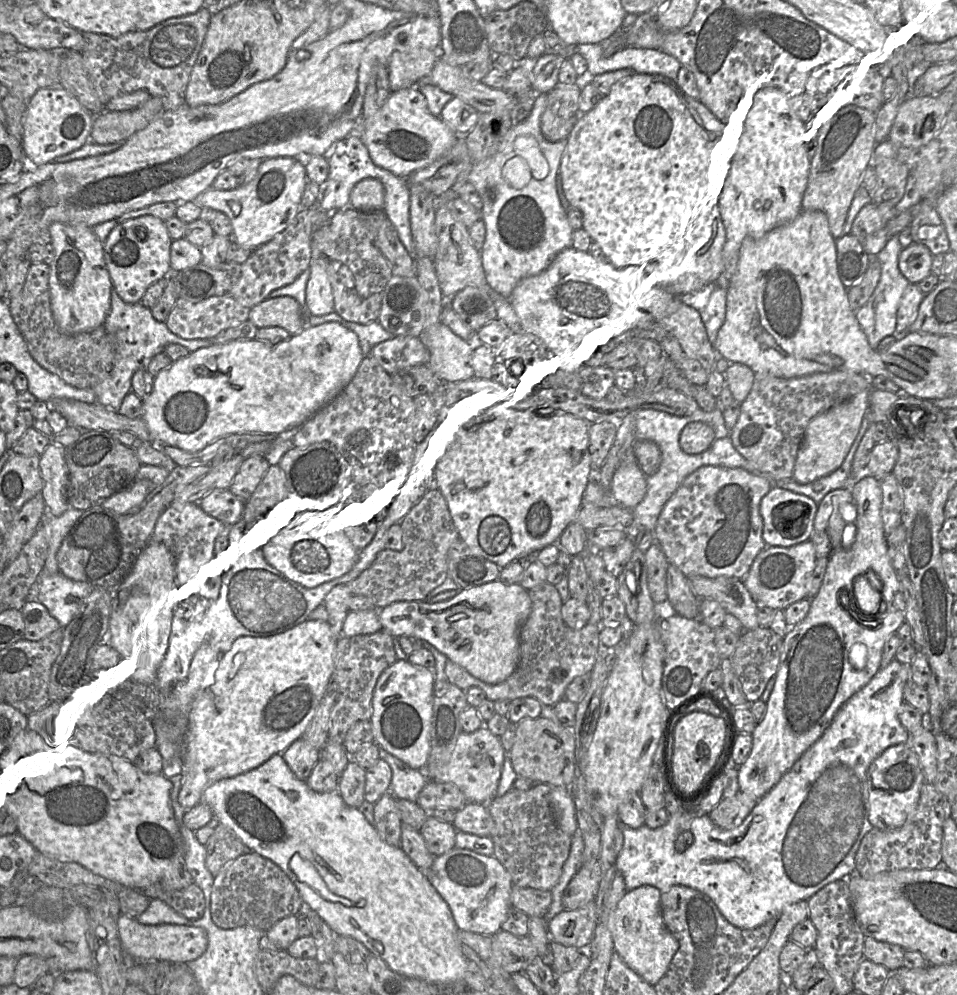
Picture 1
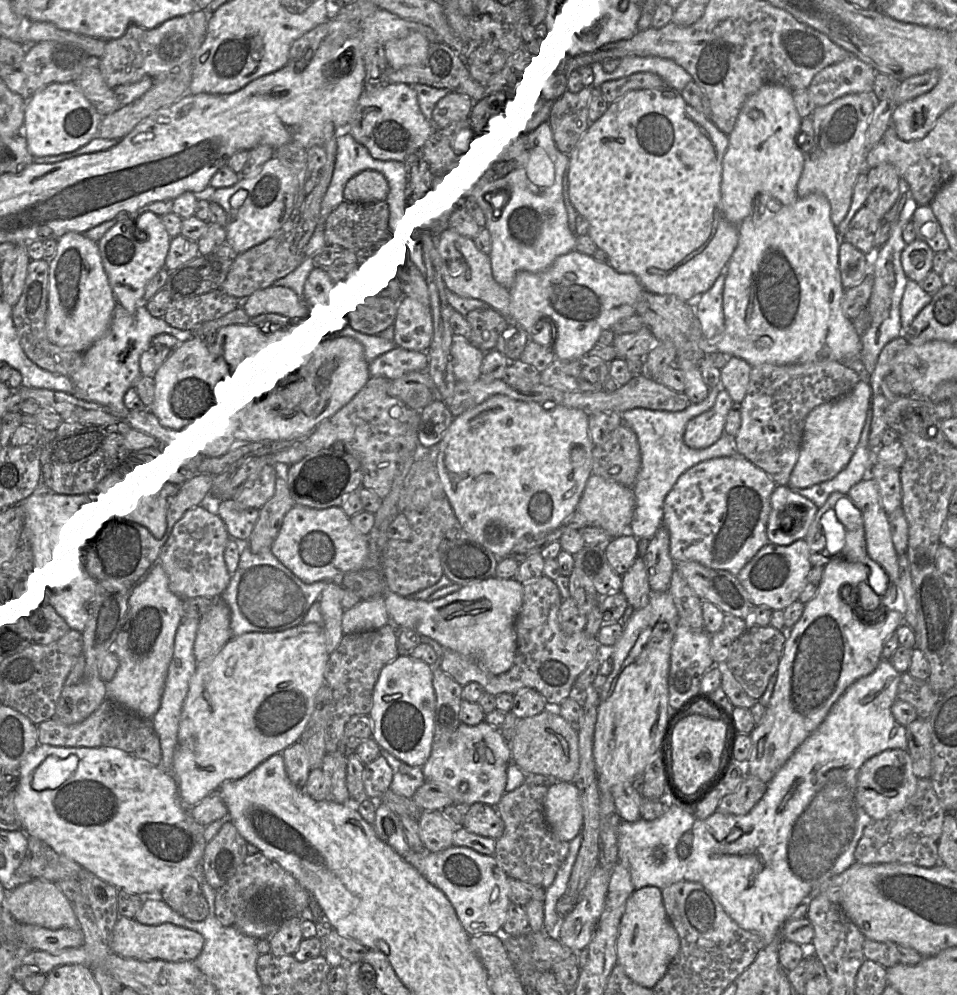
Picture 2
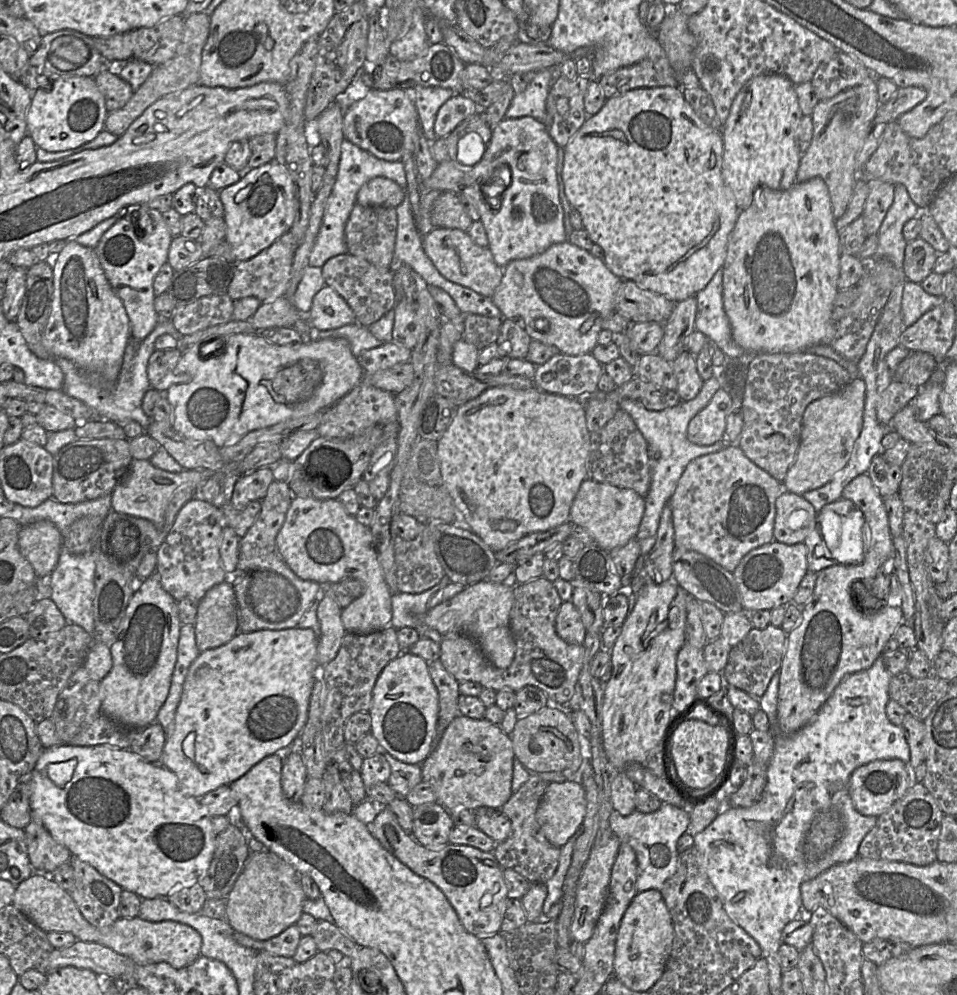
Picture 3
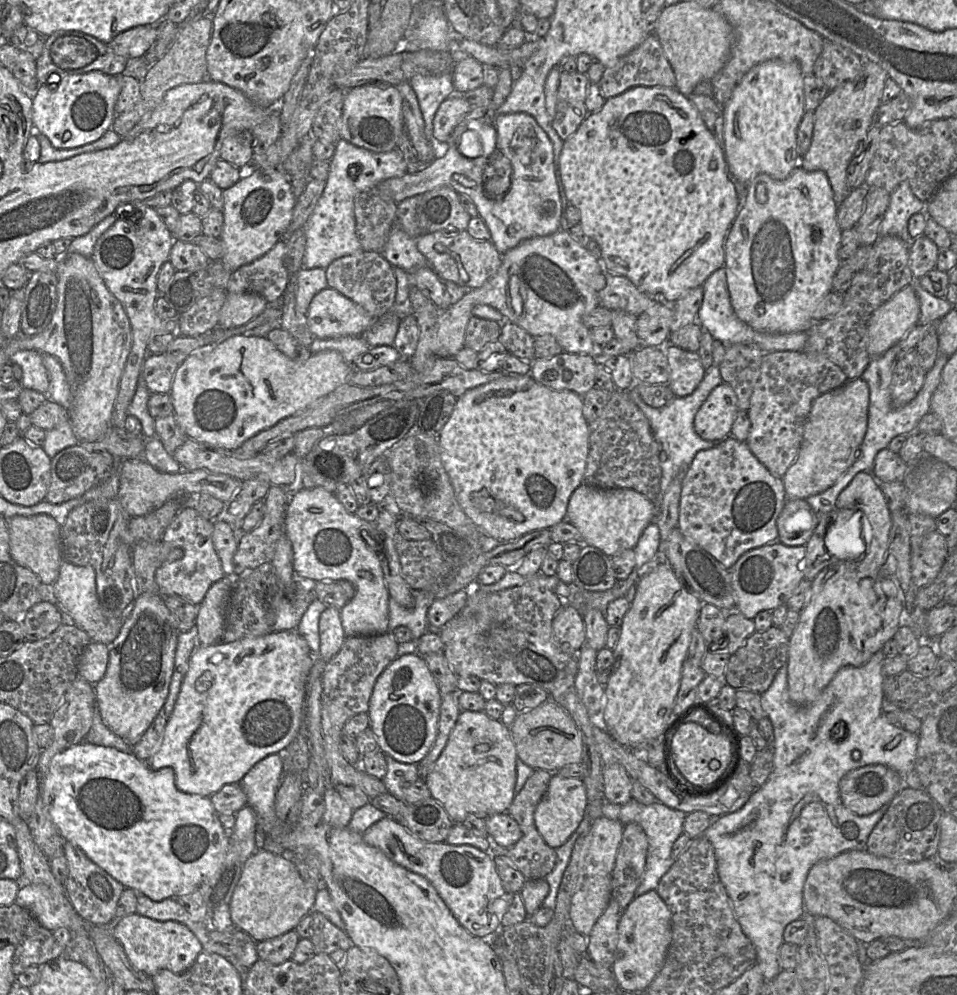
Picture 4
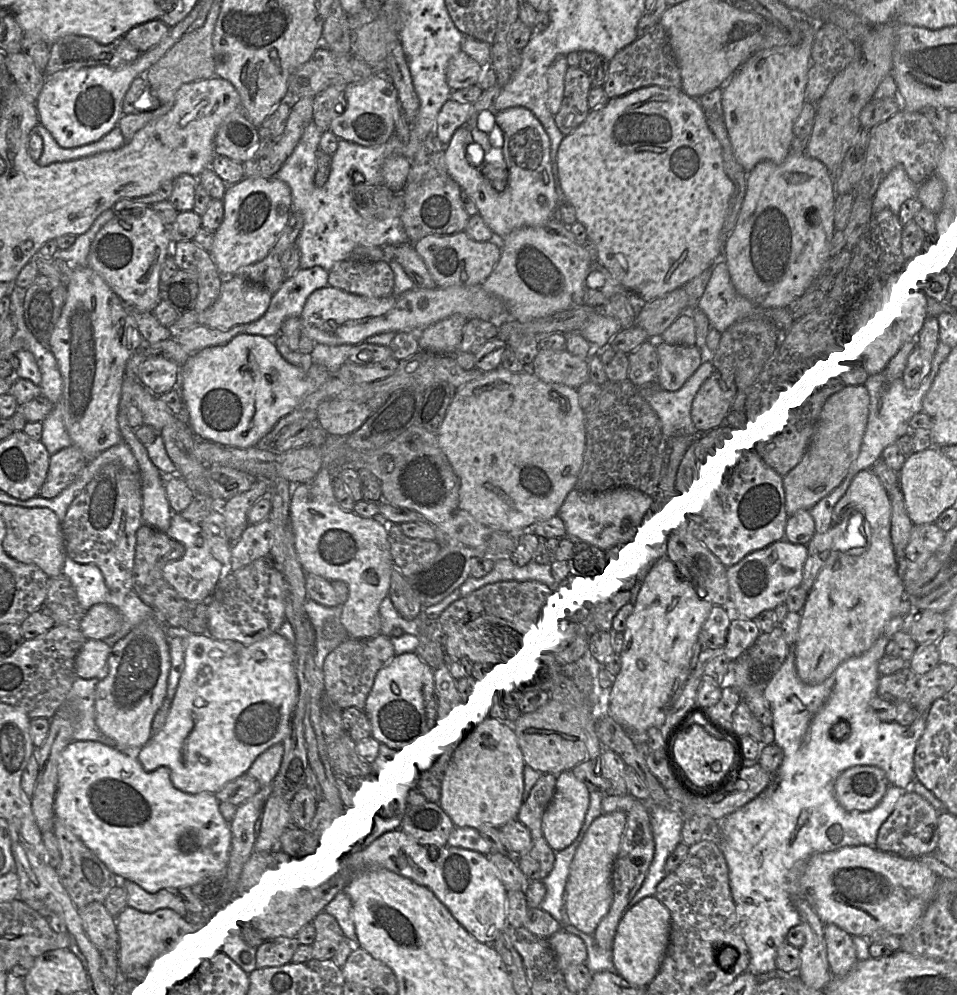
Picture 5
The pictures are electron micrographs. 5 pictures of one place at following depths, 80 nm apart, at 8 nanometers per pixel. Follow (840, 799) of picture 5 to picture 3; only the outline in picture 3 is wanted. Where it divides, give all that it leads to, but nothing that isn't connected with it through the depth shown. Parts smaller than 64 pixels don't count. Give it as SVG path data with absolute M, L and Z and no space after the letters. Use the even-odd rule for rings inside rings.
M899 759L874 760L868 764L857 768L850 776L848 784L848 792L854 808L863 816L879 817L885 813L892 804L901 798L910 785L916 784L913 773L910 770L909 763L905 763Z

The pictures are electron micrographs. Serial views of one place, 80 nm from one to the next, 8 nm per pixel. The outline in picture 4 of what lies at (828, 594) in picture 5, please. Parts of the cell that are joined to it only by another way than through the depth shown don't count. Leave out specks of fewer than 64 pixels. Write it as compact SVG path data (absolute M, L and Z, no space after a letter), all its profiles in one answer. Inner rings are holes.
M871 471L857 473L851 482L838 495L837 509L858 509L863 512L864 520L871 526L871 534L864 536L866 551L864 555L854 561L835 561L821 570L813 579L807 603L800 611L797 625L789 637L787 657L788 693L791 701L797 705L808 705L819 698L823 690L833 679L835 674L845 666L860 667L884 644L892 639L905 621L907 609L905 595L901 588L896 596L886 596L881 588L881 582L874 582L873 587L861 590L859 582L863 578L876 578L881 568L886 564L889 555L889 534L892 527L892 517L885 501L884 494Z

